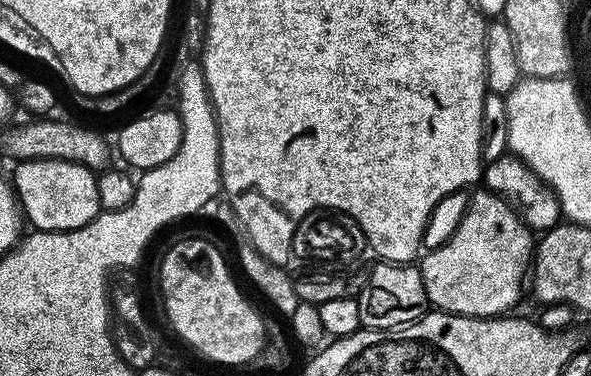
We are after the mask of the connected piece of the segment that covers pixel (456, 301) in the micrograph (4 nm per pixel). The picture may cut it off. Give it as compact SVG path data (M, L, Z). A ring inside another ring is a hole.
M486 188L474 189L465 215L457 222L453 235L442 246L420 259L419 269L423 276L429 306L447 314L463 314L466 318L496 318L504 315L517 302L521 294L521 281L526 281L531 266L531 251L535 238L530 228L518 217L518 213L499 195Z

